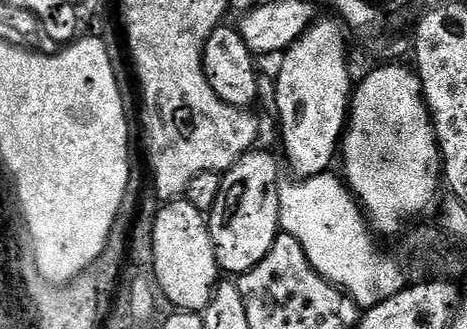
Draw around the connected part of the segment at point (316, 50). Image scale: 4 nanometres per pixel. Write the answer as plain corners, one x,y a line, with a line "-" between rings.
333,18
314,21
279,58
277,118
281,121
285,158
298,179
319,176
332,167
329,165
336,154
338,157
347,129
351,109
349,46
345,43
346,27

